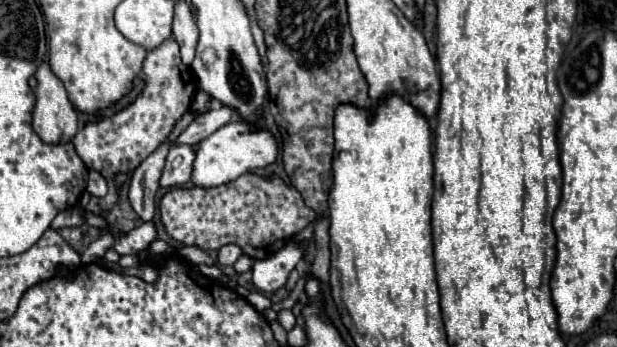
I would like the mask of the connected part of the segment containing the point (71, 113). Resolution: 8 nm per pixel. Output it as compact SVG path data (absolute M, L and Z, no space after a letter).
M41 63L35 73L35 109L33 129L45 143L67 143L77 133L77 111L67 99L61 79L51 71L49 63Z

